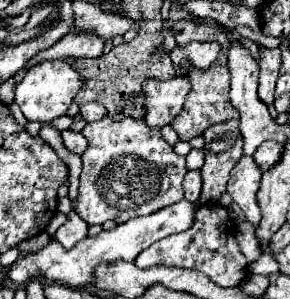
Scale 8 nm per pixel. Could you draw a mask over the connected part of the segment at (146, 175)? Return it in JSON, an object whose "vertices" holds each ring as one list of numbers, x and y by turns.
{"vertices":[[104,117,94,123,86,123,82,129,82,135,88,139,88,149,82,155,82,173,80,173,80,187,78,187,78,199,72,205,72,209,88,223,102,225,108,219,114,219,116,223,124,223,132,217,142,217,148,213,154,213,162,207,168,207,180,199,184,199,182,179,186,175,184,157,178,157,174,149,164,141,162,133,158,129,152,129,146,125,146,121,136,121,132,117,124,117,120,121,112,121,110,117]]}

